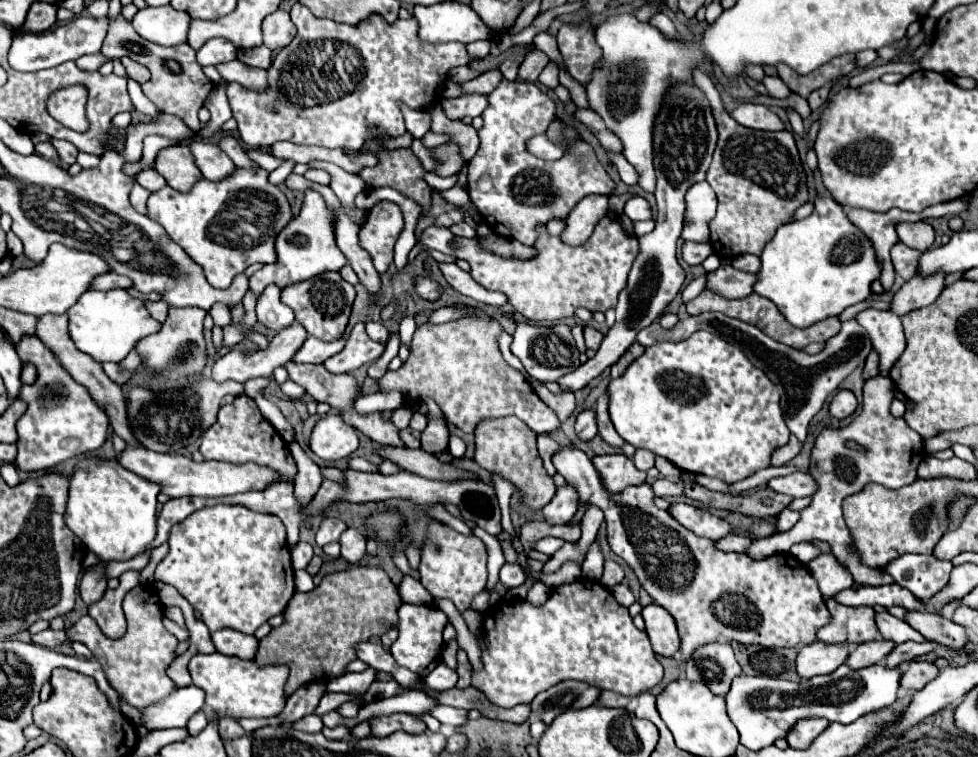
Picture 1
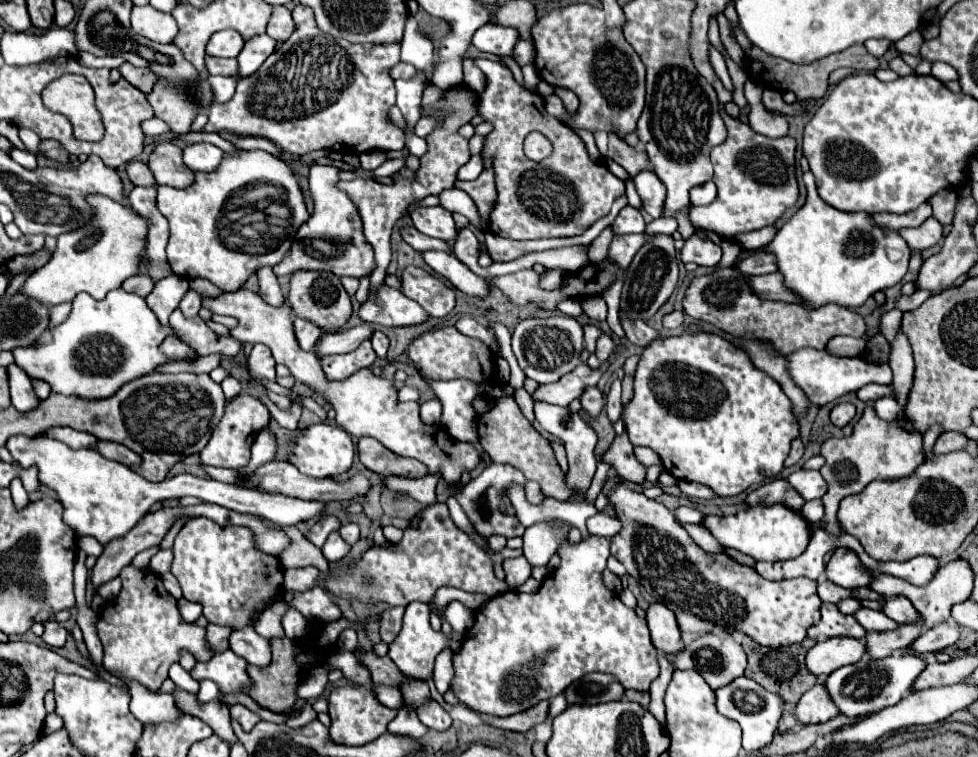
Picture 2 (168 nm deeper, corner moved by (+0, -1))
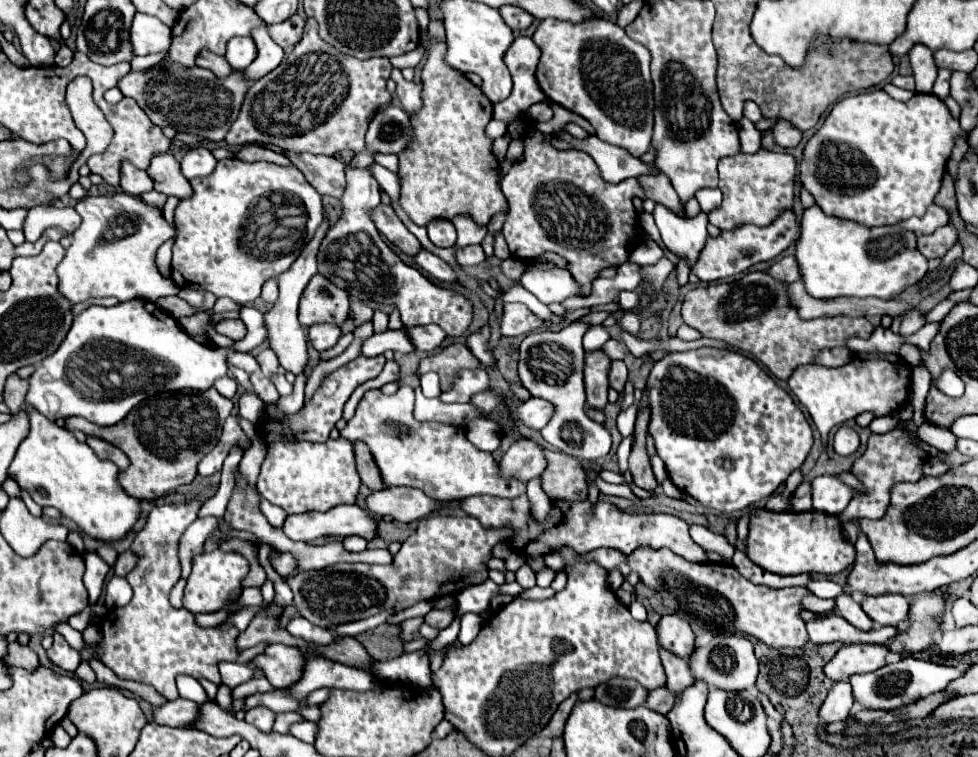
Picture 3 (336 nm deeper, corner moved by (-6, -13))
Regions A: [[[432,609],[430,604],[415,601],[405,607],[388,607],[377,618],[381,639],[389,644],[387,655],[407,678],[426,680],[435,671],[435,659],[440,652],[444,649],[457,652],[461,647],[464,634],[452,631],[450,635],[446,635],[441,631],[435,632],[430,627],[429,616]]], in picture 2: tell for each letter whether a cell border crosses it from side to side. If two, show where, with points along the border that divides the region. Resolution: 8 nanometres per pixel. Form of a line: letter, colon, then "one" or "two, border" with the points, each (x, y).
A: two, border (405, 606), (401, 627), (389, 644)

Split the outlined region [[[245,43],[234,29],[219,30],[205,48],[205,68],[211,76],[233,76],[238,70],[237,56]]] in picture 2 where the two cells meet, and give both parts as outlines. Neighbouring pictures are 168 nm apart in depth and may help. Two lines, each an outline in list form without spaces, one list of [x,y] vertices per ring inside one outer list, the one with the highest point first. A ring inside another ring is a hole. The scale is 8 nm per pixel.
[[[234,29],[219,30],[210,37],[205,48],[205,55],[217,58],[237,57],[245,43],[244,37]]]
[[[205,55],[205,68],[211,76],[233,76],[238,70],[237,57],[217,58]]]

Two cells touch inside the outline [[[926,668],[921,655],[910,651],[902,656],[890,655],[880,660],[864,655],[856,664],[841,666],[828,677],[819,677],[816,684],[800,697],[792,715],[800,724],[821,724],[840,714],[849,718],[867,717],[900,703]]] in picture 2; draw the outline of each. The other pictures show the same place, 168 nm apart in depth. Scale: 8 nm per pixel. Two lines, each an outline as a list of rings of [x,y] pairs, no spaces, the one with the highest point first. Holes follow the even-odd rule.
[[[910,651],[902,656],[890,655],[880,660],[864,655],[856,664],[834,670],[825,677],[825,683],[833,703],[840,709],[840,714],[849,718],[863,718],[900,703],[908,689],[915,684],[916,678],[926,668],[927,664],[921,655],[915,655]]]
[[[819,677],[816,684],[800,697],[792,715],[800,724],[821,724],[840,715],[840,709],[828,693],[825,677]]]

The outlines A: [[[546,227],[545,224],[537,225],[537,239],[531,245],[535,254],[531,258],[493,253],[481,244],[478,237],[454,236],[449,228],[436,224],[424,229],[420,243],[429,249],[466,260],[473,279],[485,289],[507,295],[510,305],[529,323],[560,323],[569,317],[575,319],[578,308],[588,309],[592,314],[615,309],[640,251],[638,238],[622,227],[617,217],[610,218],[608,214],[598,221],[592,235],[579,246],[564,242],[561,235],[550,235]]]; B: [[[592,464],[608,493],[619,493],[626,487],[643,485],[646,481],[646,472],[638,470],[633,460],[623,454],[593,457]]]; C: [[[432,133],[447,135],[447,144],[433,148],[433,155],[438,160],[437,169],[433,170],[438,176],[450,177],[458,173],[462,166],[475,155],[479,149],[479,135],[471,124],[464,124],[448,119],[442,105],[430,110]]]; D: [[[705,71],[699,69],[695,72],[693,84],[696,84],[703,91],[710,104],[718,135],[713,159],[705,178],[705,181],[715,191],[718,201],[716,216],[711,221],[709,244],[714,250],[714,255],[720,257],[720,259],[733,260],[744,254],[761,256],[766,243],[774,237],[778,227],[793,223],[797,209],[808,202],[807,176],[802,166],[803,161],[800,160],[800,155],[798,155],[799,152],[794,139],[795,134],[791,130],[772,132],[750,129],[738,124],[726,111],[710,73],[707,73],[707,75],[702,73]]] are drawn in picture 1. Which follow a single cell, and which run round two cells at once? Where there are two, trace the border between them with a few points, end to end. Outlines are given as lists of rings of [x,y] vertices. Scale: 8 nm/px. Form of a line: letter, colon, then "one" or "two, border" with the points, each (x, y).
A: one
B: one
C: two, border (447, 144), (454, 144), (466, 162)
D: one

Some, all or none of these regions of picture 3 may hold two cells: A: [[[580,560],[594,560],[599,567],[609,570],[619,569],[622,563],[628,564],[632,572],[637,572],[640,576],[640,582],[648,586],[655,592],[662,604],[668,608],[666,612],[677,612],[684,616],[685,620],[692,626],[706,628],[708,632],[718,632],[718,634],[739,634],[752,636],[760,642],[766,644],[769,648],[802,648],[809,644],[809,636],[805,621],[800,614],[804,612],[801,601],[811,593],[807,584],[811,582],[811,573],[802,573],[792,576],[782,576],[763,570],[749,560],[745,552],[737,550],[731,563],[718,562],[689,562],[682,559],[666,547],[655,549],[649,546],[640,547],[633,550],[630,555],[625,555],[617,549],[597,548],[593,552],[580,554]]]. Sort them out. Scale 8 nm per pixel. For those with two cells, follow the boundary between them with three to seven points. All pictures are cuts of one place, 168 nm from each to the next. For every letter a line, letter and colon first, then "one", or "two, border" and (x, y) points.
A: two, border (730, 563), (747, 579), (756, 584), (773, 588), (787, 586), (804, 587)

